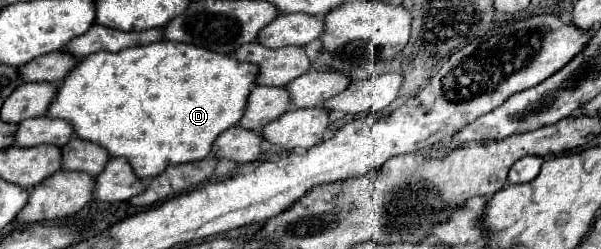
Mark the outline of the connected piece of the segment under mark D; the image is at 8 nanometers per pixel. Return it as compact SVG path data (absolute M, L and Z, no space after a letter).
M157 41L119 53L99 51L81 59L69 71L47 109L47 117L69 121L79 139L101 145L111 157L127 159L139 179L151 179L169 165L209 157L215 137L239 123L255 75L257 67L253 63L241 63L229 55L219 55L203 47L187 47L185 43Z

